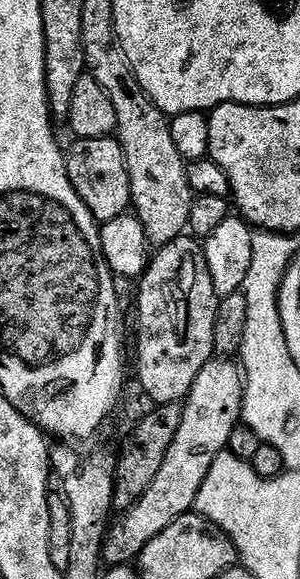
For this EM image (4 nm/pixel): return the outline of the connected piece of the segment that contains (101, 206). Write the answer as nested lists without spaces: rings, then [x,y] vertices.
[[[118,137],[110,138],[75,138],[71,151],[66,151],[67,175],[85,208],[102,224],[117,220],[117,216],[132,209],[129,168],[125,164],[125,152]]]

